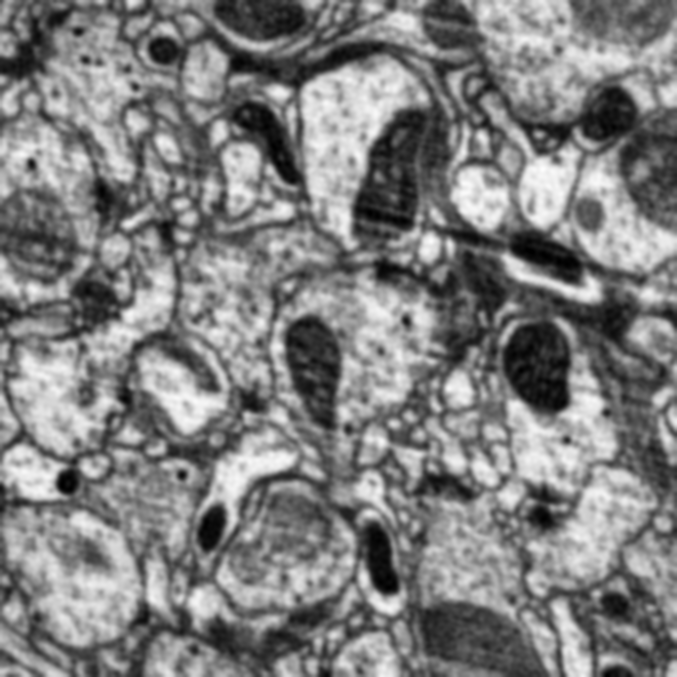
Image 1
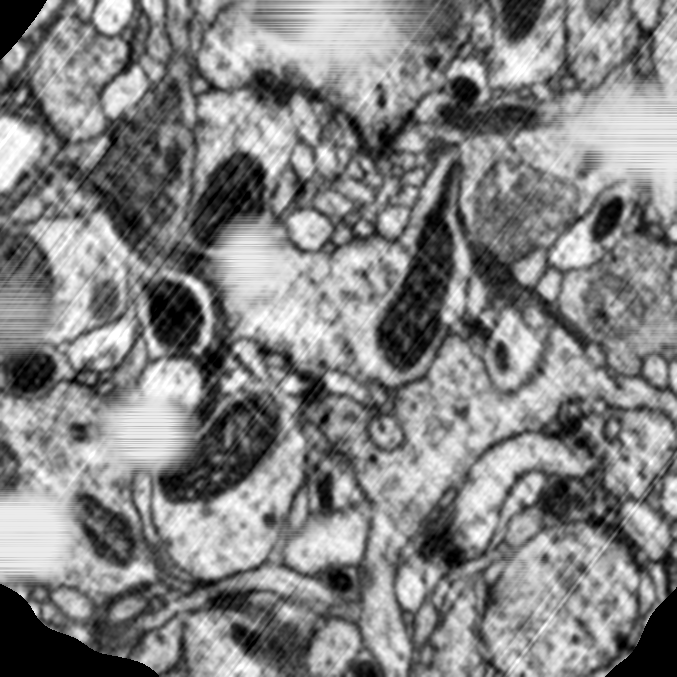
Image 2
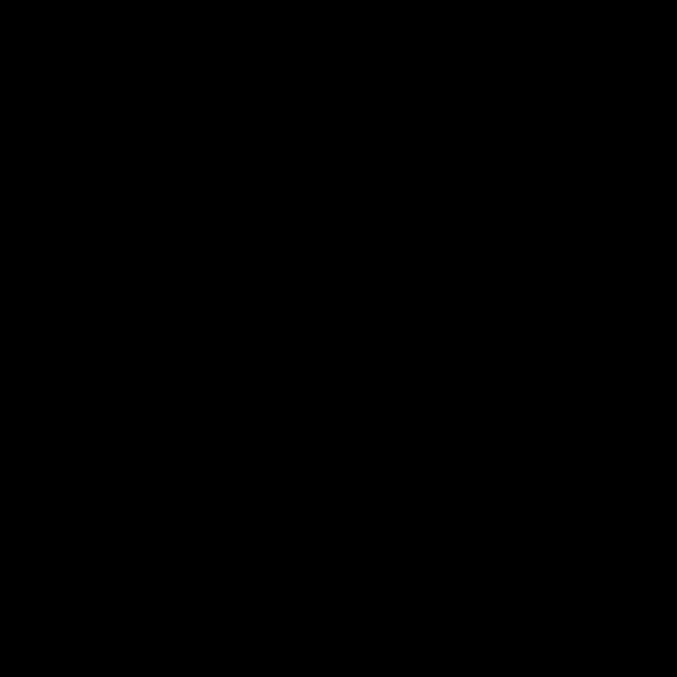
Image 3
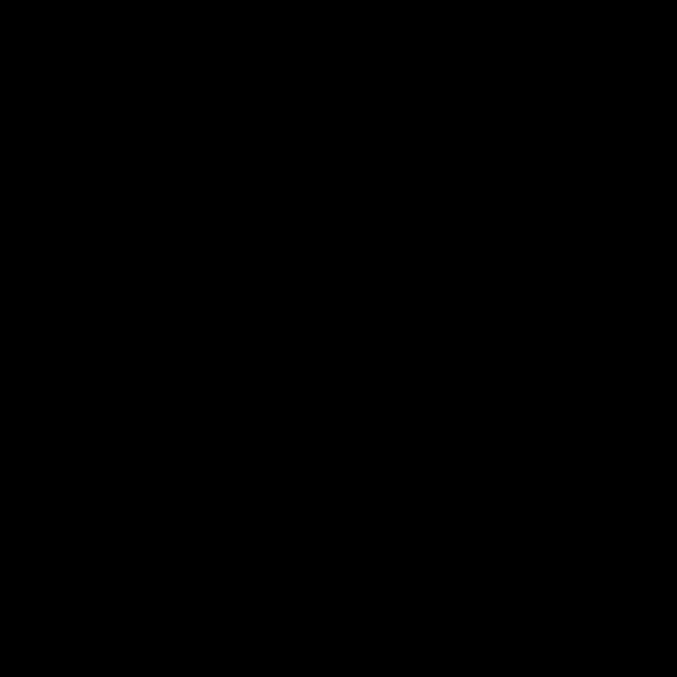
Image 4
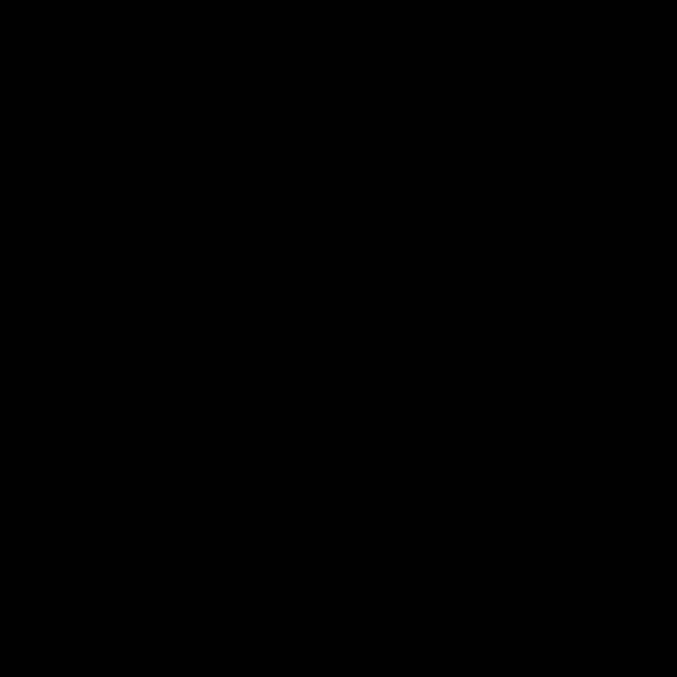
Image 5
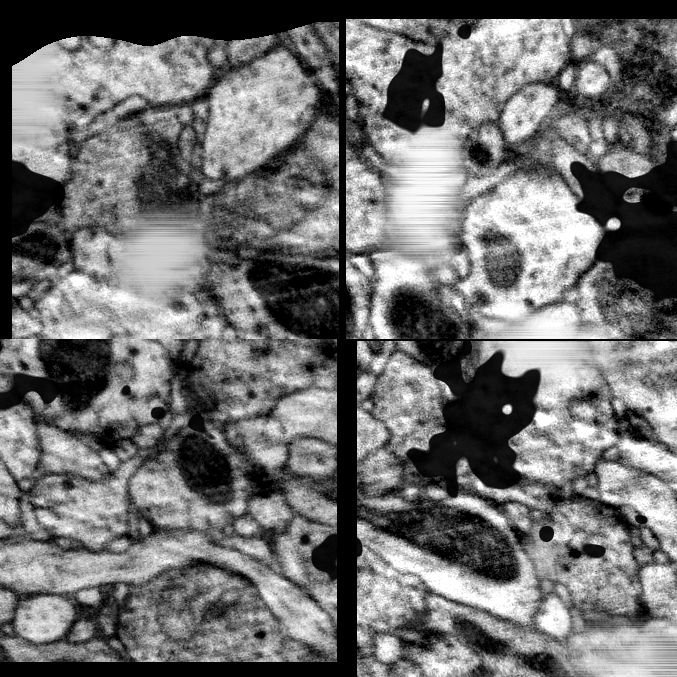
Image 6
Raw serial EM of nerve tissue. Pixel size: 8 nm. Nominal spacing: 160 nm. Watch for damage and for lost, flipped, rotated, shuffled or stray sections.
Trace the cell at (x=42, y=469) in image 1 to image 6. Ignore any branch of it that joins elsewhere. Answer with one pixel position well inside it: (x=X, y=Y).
(x=44, y=618)

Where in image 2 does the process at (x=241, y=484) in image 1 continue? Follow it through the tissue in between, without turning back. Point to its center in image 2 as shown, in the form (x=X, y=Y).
(x=583, y=242)

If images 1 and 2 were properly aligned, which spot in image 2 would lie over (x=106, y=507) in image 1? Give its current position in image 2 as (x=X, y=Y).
(x=659, y=322)

